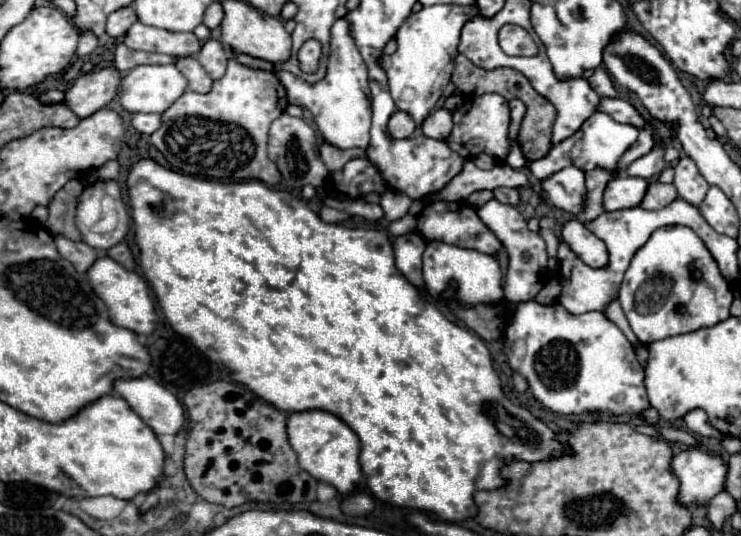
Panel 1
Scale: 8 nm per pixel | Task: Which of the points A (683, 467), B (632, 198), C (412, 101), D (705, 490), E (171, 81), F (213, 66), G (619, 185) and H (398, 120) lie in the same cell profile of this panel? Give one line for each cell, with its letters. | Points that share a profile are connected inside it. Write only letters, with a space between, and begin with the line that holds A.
A D
B G
C
E
F
H

